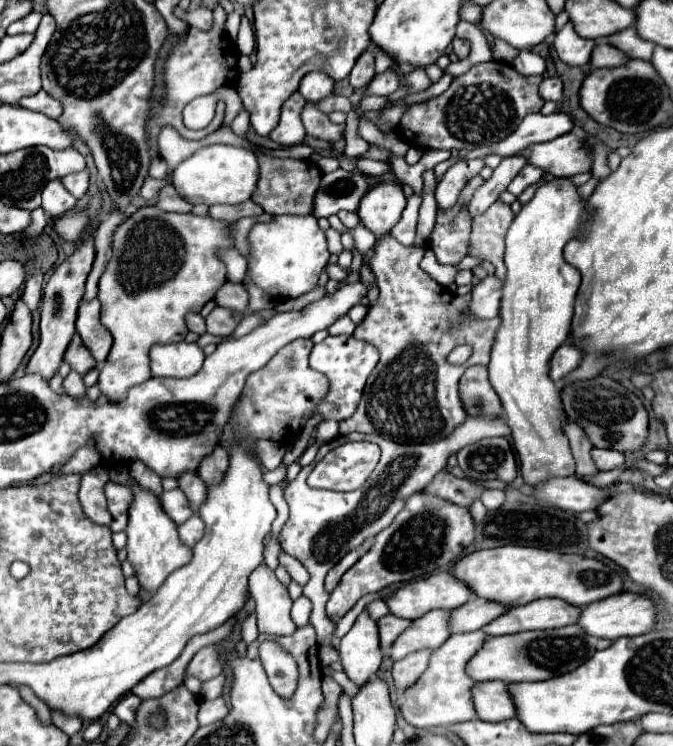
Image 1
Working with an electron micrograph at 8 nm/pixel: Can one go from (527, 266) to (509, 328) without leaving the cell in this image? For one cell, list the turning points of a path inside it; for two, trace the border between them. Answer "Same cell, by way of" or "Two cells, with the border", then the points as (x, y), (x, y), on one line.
Same cell, by way of (509, 295)

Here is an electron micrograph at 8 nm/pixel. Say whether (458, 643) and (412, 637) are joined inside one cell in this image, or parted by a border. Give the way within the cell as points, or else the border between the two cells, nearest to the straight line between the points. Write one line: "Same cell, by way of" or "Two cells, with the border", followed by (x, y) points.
Two cells, with the border (432, 651), (435, 651), (437, 648), (439, 648), (440, 645), (443, 645), (447, 641), (447, 638), (451, 636), (451, 634)

